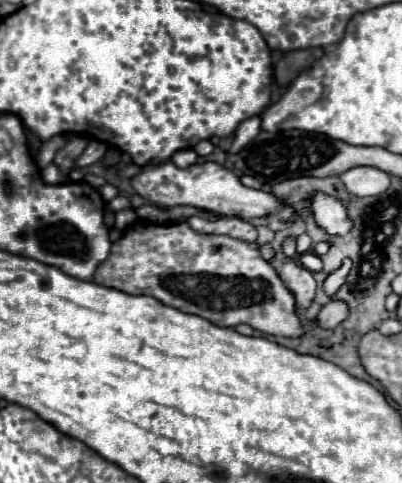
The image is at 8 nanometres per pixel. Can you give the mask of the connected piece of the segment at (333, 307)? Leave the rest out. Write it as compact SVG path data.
M329 302L319 310L319 314L315 318L315 324L319 324L325 330L331 330L339 322L343 322L345 318L347 318L347 306L343 302Z

